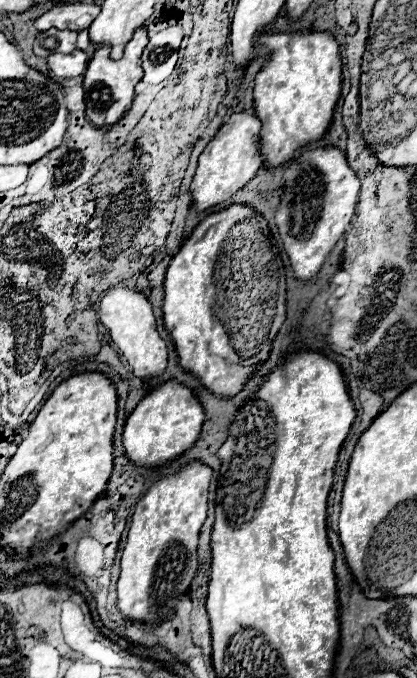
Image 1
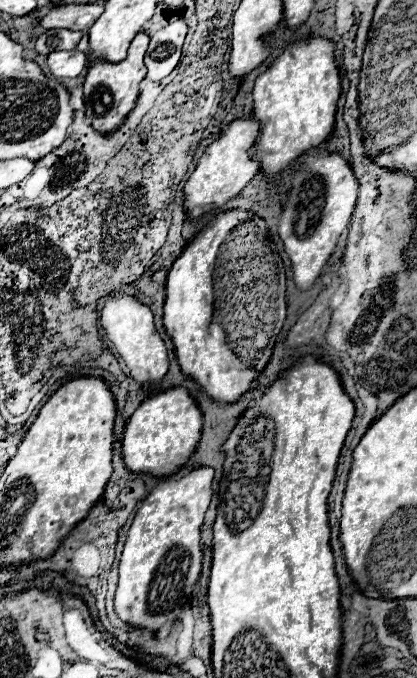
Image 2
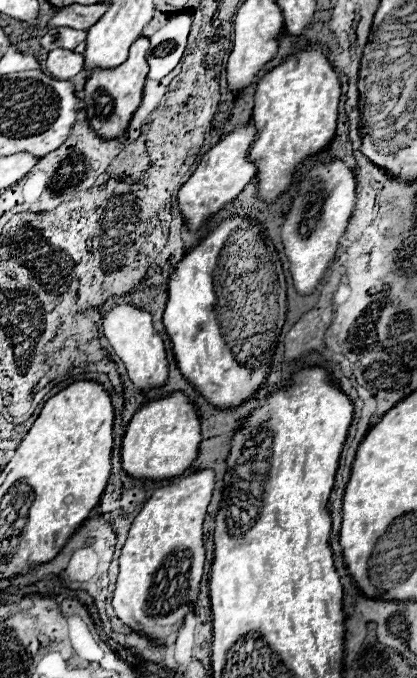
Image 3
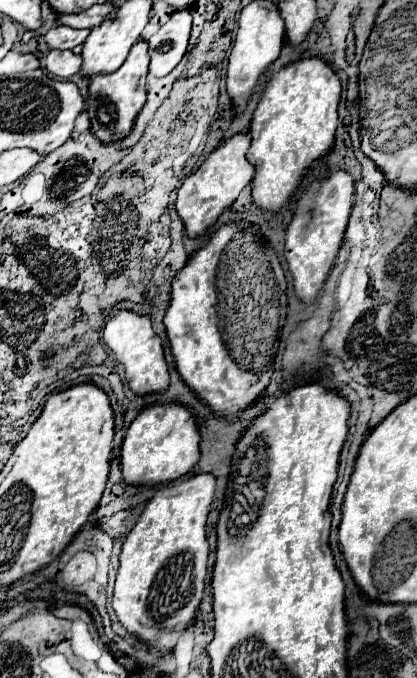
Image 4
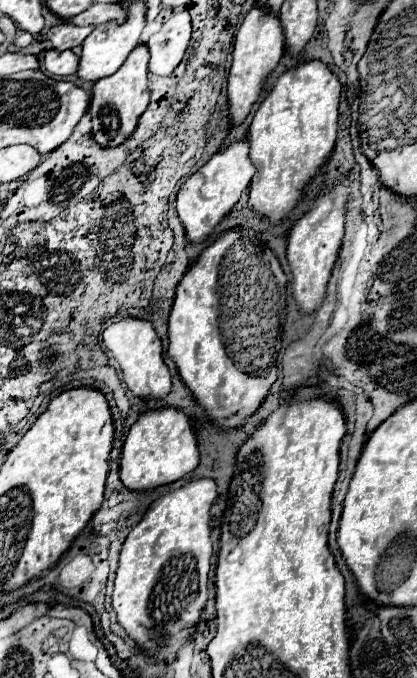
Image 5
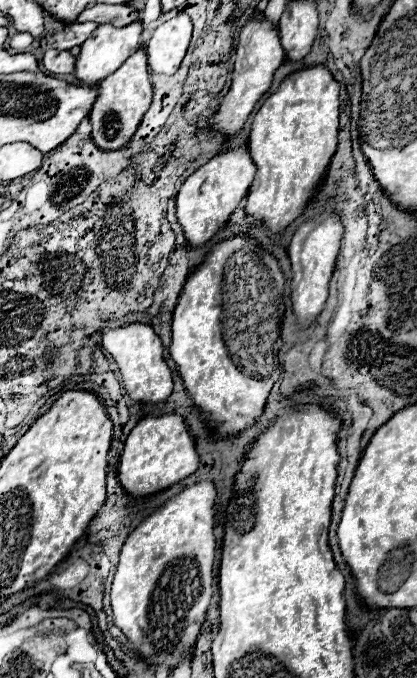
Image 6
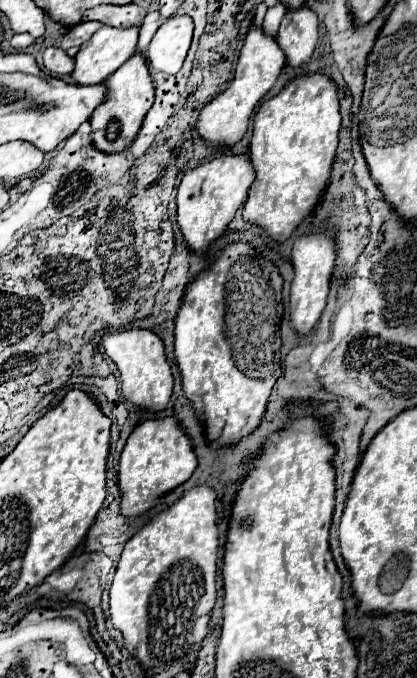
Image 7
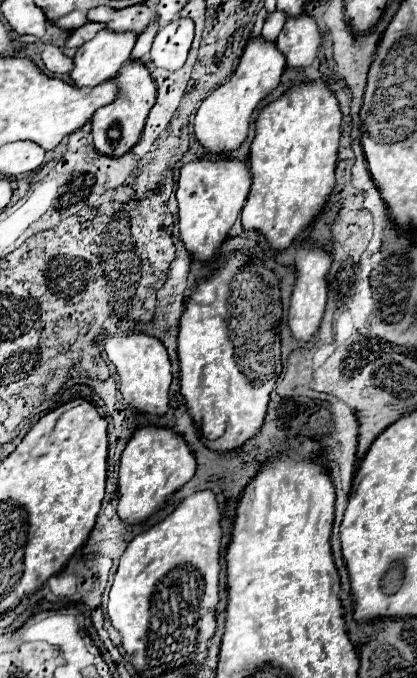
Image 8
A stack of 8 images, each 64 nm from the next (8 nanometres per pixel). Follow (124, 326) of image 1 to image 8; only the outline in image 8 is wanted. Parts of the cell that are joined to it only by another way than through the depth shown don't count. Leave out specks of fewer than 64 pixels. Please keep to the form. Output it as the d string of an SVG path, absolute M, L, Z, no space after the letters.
M130 334L130 336L110 336L104 340L104 350L108 360L116 366L120 374L120 392L126 402L140 412L164 414L168 410L168 388L172 384L170 360L164 344L148 334Z

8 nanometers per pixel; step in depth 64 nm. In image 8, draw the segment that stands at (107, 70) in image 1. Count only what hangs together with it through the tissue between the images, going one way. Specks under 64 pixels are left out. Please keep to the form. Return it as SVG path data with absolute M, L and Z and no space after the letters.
M132 60L132 62L124 64L120 68L120 72L114 76L114 82L118 86L116 100L112 104L106 104L104 108L98 108L92 116L94 148L106 156L122 156L138 142L138 138L144 130L148 112L156 102L156 84L150 76L148 68L140 60Z

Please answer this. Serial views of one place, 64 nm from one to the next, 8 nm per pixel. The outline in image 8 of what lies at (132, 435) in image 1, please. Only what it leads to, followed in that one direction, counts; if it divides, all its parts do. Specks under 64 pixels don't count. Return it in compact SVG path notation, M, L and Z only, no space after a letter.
M144 426L126 444L118 468L118 516L128 524L140 524L160 510L164 502L182 488L196 472L196 458L188 444L170 428Z

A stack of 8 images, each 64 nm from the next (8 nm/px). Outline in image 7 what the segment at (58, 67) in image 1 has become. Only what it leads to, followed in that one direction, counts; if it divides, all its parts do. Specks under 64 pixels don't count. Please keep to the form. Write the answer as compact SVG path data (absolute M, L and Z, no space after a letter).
M46 48L44 50L44 66L56 74L70 74L74 70L74 58L70 58L60 48Z

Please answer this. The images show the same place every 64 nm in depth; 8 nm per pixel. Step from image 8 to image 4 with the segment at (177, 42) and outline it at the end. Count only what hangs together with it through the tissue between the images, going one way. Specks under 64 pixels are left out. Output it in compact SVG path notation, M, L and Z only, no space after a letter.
M188 10L174 12L170 20L148 40L150 44L150 74L156 78L166 76L182 60L192 28Z

